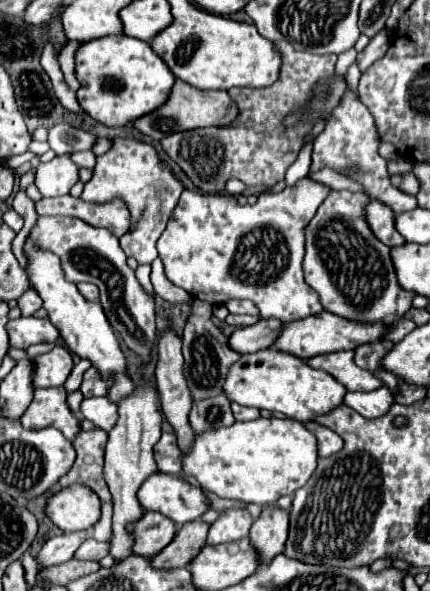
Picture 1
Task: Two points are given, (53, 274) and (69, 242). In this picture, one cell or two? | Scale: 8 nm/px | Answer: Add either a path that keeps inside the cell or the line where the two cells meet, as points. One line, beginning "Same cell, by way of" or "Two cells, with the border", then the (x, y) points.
Two cells, with the border (31, 236), (38, 246), (51, 250), (60, 257), (65, 277), (77, 285)

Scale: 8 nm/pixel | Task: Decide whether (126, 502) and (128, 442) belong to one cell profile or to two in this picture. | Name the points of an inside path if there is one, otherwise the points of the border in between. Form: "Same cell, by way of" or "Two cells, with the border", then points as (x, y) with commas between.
Same cell, by way of (127, 472)

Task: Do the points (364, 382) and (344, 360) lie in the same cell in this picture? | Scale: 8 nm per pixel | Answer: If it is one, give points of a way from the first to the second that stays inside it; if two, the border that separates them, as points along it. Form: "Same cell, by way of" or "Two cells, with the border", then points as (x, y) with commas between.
Same cell, by way of (355, 372)

